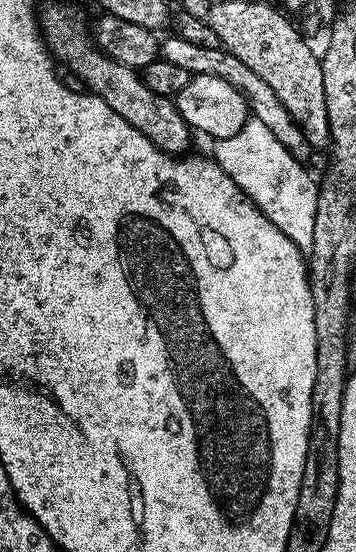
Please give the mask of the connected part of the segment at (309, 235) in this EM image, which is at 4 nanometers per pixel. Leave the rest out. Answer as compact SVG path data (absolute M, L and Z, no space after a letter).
M252 116L248 118L247 122L235 136L216 141L213 147L215 147L213 160L230 176L233 184L237 184L237 188L243 190L244 196L251 199L251 203L277 229L285 232L285 236L289 236L289 240L293 240L295 246L298 246L304 252L310 251L313 244L313 220L317 216L317 200L321 190L320 187L315 187L314 180L307 176L307 172L303 168L304 163L287 151L285 145L281 144L280 140L277 140L273 132L265 124Z

